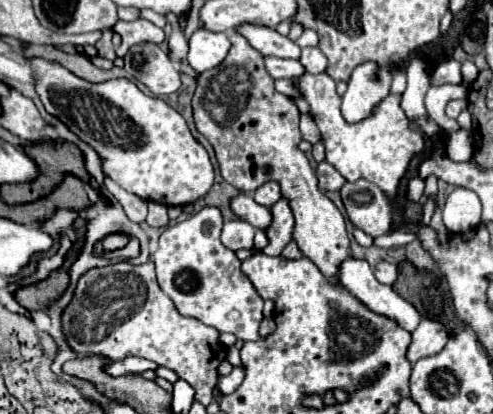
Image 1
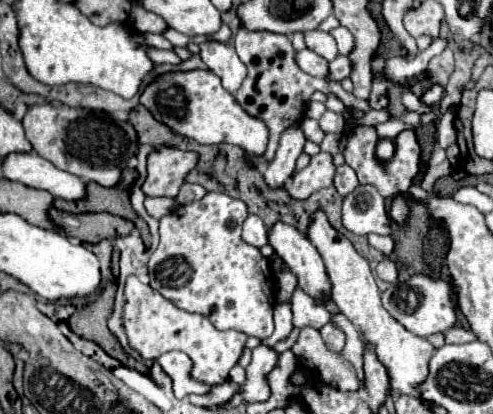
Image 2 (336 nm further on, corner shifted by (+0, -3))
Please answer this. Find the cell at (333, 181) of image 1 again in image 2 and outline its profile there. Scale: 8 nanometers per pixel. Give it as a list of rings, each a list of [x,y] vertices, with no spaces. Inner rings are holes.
[[[343,163],[341,167],[337,167],[333,187],[337,189],[339,195],[343,195],[343,197],[349,195],[357,185],[359,185],[359,183],[357,183],[357,175],[355,175],[355,171],[353,171],[347,163]]]

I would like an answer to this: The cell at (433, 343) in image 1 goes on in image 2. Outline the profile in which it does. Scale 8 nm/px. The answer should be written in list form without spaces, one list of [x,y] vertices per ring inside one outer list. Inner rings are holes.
[[[451,327],[445,333],[445,343],[469,343],[469,341],[475,341],[475,335],[469,329]]]

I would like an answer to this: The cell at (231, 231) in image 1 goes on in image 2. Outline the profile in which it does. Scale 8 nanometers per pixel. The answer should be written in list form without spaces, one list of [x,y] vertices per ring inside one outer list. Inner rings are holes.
[[[249,215],[243,223],[243,241],[255,247],[267,245],[267,227],[257,215]]]

